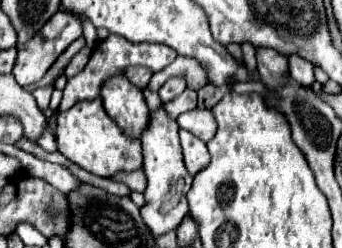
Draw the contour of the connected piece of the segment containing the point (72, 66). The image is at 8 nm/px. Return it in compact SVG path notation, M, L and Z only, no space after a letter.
M85 45L83 49L72 58L70 63L65 68L67 79L78 74L85 67L89 61L91 53L92 49Z

